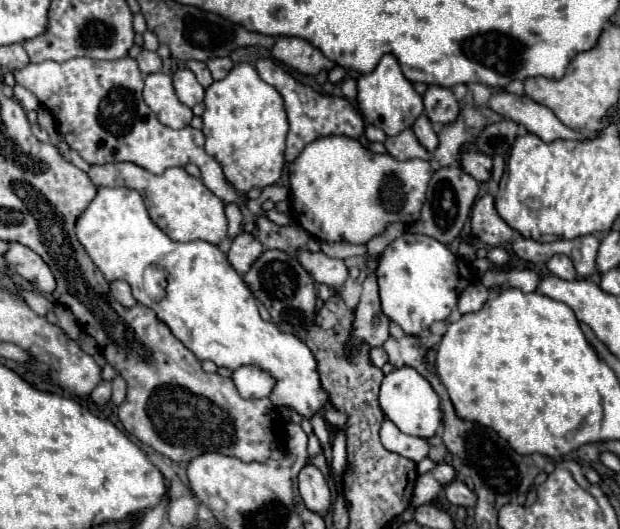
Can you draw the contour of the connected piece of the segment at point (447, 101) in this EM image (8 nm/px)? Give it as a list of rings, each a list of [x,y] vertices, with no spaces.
[[[429,86],[423,94],[423,104],[431,122],[451,124],[459,116],[459,102],[449,88]]]

